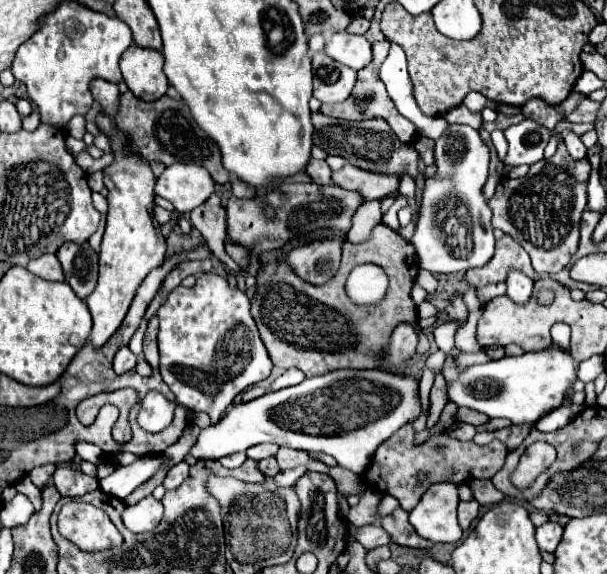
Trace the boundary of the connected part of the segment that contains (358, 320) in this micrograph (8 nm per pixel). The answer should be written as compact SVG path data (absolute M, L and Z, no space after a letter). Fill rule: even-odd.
M377 224L369 240L343 244L343 260L339 272L323 286L301 280L287 262L261 264L257 272L257 292L251 300L251 314L257 322L263 344L277 368L299 368L307 378L337 368L371 370L383 364L385 348L397 324L407 322L419 336L417 354L429 350L429 340L417 324L417 306L409 292L417 276L417 256L413 246L385 224ZM359 264L377 264L389 276L389 288L379 304L357 306L345 292L349 272Z

